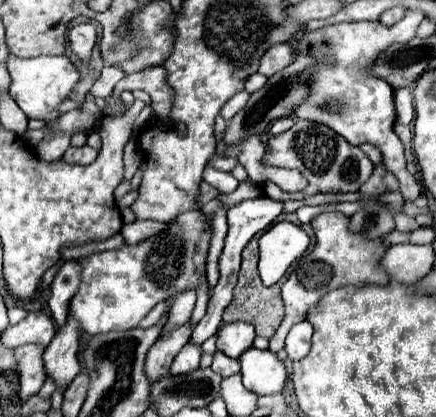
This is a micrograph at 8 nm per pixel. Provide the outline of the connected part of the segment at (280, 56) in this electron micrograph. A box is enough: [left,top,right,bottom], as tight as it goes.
[258,42,296,78]

